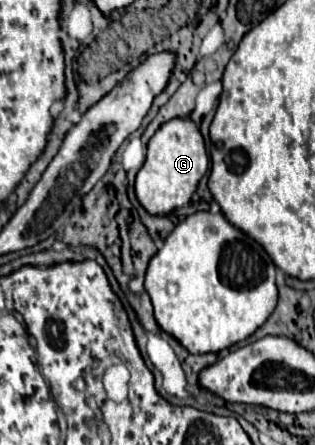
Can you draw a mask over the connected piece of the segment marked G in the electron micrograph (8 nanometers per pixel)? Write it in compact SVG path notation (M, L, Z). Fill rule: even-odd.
M177 117L175 121L163 123L151 141L147 143L147 161L137 173L135 193L139 203L153 215L167 215L173 209L189 203L197 189L199 179L209 169L209 155L205 149L205 139L197 125L189 117Z

